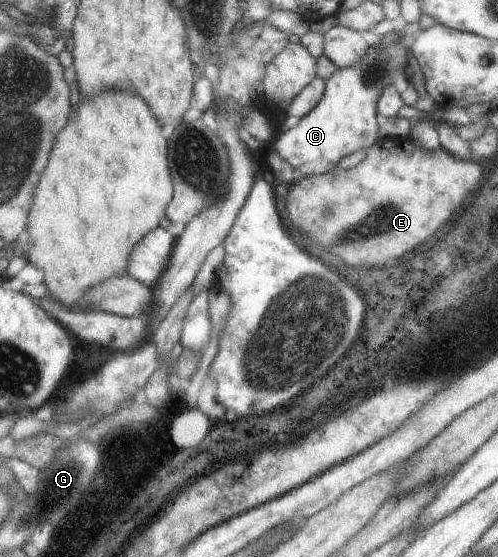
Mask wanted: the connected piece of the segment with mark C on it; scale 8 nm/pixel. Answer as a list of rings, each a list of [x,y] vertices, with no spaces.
[[[397,22],[392,31],[379,35],[378,41],[369,45],[351,67],[337,67],[329,79],[323,80],[323,95],[315,107],[269,143],[276,155],[295,171],[309,176],[329,172],[341,157],[368,148],[377,141],[379,129],[375,102],[383,88],[391,84],[394,77],[404,74],[405,67],[412,62],[409,43],[404,45],[404,36],[398,36],[402,24]]]

